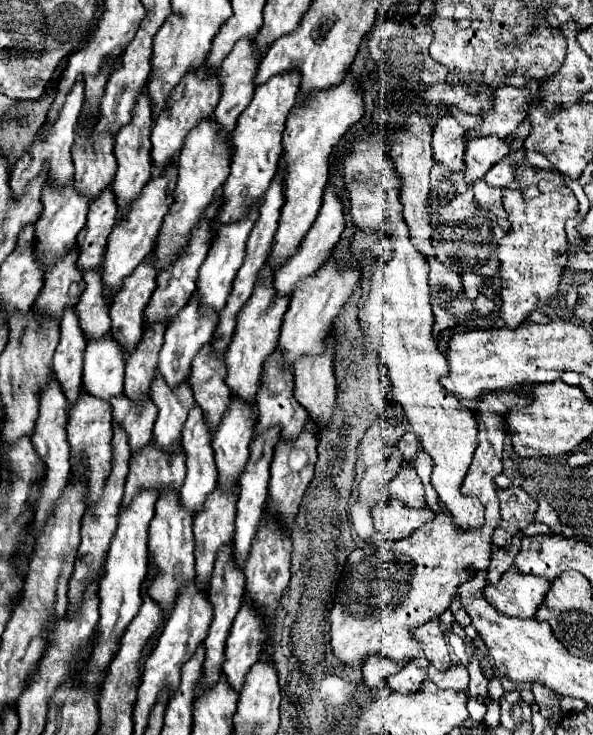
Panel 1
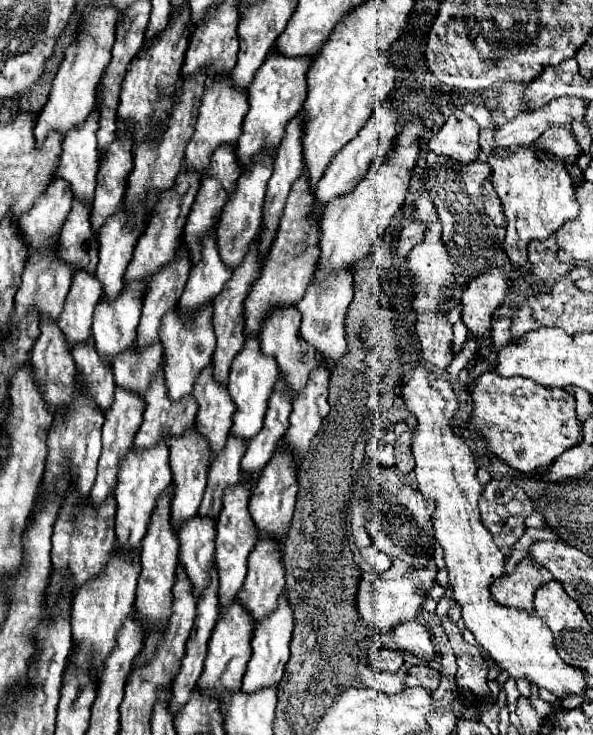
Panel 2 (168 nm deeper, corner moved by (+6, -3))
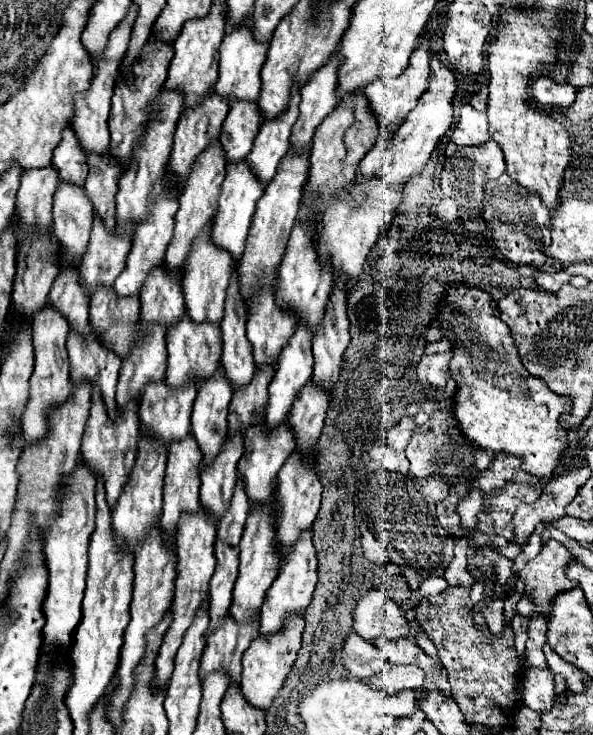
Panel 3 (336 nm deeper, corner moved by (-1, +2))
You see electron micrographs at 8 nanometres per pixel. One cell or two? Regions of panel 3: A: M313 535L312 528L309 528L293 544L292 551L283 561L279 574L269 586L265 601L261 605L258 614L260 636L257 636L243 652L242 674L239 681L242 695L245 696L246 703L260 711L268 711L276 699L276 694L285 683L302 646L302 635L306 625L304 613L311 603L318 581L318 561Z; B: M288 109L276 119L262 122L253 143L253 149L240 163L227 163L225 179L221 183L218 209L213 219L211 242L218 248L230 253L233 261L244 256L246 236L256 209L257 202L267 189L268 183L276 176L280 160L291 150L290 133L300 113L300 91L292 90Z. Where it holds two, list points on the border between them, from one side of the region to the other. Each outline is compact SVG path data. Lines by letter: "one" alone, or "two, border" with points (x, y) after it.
A: two, border (303, 615), (291, 613), (277, 631), (260, 634)
B: two, border (246, 159), (245, 162), (249, 169), (260, 181), (267, 183)

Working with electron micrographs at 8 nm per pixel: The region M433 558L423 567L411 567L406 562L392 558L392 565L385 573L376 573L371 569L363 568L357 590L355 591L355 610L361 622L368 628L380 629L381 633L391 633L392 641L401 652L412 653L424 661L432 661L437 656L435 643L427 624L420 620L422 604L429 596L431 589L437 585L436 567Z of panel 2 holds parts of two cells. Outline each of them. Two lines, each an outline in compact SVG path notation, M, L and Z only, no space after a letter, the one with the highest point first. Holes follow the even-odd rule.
M392 558L392 565L385 573L376 573L371 569L363 568L357 590L355 591L355 610L361 622L368 628L380 629L381 633L391 633L395 626L403 622L420 619L422 604L429 596L431 589L437 585L436 567L433 558L429 558L429 564L423 567L411 567L406 562Z
M422 620L403 622L391 631L392 641L401 652L412 653L424 661L432 661L437 656L435 643L427 624Z

